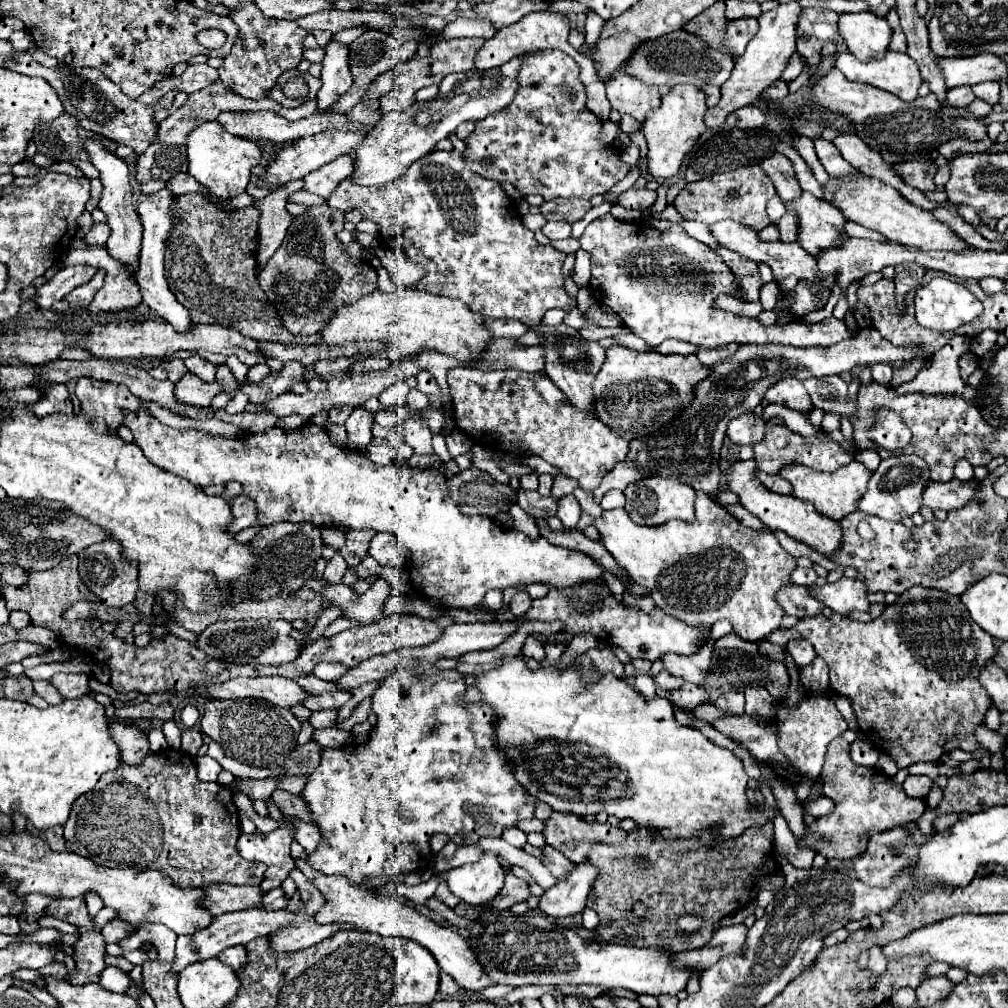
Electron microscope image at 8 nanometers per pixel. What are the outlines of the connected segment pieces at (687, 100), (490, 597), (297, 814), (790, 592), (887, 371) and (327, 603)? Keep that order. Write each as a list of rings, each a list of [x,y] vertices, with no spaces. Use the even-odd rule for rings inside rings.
[[[674,86],[666,96],[662,96],[662,106],[652,110],[644,122],[644,134],[648,142],[648,172],[654,178],[672,178],[678,174],[686,152],[694,146],[700,134],[706,130],[706,96],[700,88]]]
[[[503,589],[490,590],[485,595],[482,605],[496,611],[501,610],[503,608],[503,591]]]
[[[278,788],[272,792],[272,802],[282,810],[284,816],[288,818],[292,816],[292,818],[300,818],[308,822],[308,806],[304,806],[304,798]]]
[[[788,584],[780,588],[776,592],[776,602],[780,602],[780,608],[784,610],[784,614],[790,614],[796,618],[806,616],[806,612],[812,612],[818,606],[818,602],[808,594],[808,588],[796,586],[796,584]]]
[[[878,364],[878,366],[870,366],[870,370],[872,370],[872,378],[874,378],[878,384],[884,384],[884,386],[888,386],[888,382],[890,382],[890,376],[892,376],[892,368],[890,368],[890,366]]]
[[[322,578],[322,590],[318,592],[322,608],[340,608],[342,616],[348,620],[358,620],[360,624],[378,622],[384,618],[384,604],[390,596],[390,586],[384,578],[378,578],[370,590],[358,594],[352,586],[332,584]]]

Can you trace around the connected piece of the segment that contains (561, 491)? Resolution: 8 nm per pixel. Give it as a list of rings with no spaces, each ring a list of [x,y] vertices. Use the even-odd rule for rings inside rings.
[[[558,474],[558,476],[554,476],[552,496],[554,496],[554,498],[562,498],[562,496],[570,494],[570,492],[572,492],[576,486],[578,486],[578,484],[576,484],[576,480],[572,480],[572,478],[564,476],[564,474]]]

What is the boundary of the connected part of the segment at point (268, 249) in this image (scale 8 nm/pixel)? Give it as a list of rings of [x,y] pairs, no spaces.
[[[294,180],[286,184],[282,190],[270,192],[266,198],[256,200],[256,208],[260,210],[258,226],[258,266],[264,266],[270,256],[276,252],[276,246],[284,240],[284,234],[292,222],[292,216],[286,212],[286,198],[302,188],[302,180]]]

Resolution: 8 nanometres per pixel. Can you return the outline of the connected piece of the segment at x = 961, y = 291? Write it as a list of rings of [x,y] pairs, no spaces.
[[[932,278],[926,286],[916,290],[914,302],[916,302],[918,324],[928,330],[940,330],[940,332],[956,330],[958,326],[978,318],[982,312],[982,302],[976,296],[972,296],[962,284],[956,284],[948,278]]]

